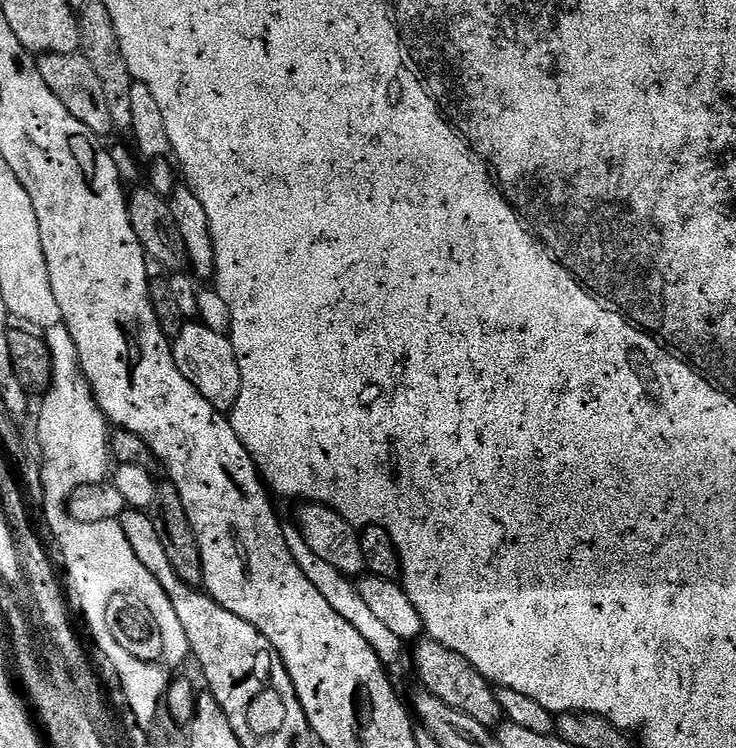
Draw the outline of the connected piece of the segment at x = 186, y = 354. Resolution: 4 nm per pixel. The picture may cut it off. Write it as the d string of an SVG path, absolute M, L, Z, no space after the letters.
M202 322L185 323L182 334L178 334L171 341L172 356L176 360L176 368L220 412L231 413L232 407L238 402L240 393L240 371L234 354L234 346L228 336L214 334L210 326Z

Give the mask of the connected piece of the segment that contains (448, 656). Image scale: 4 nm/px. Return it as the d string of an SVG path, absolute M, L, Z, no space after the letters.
M424 638L415 645L416 653L413 654L412 660L416 663L416 672L420 675L423 689L442 698L448 706L454 706L462 714L470 714L474 722L482 722L482 726L495 729L501 723L502 713L500 703L496 697L496 688L491 680L487 680L462 654L454 654L442 642L431 638Z

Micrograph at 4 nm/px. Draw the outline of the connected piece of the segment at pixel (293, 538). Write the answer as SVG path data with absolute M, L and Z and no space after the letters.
M298 530L285 531L284 537L288 543L288 549L292 551L292 557L298 563L299 569L302 570L306 578L313 582L317 587L318 592L322 594L326 602L329 602L330 606L337 610L338 614L342 615L342 618L346 619L346 622L358 630L358 634L362 634L362 638L370 644L370 648L378 654L378 658L385 667L392 667L392 664L396 663L402 656L402 648L404 648L404 641L395 637L391 632L390 626L385 626L377 617L375 617L373 611L367 607L366 602L363 601L362 596L358 594L355 583L349 580L349 577L342 575L342 573L332 566L328 562L323 561L318 555L306 545L304 536Z

